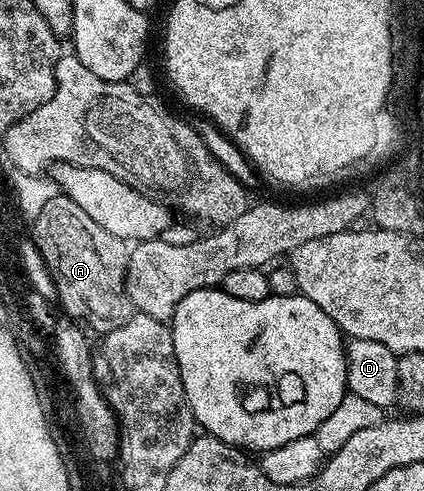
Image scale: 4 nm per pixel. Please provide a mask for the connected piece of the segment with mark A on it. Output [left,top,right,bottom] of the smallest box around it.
[31,196,135,336]

